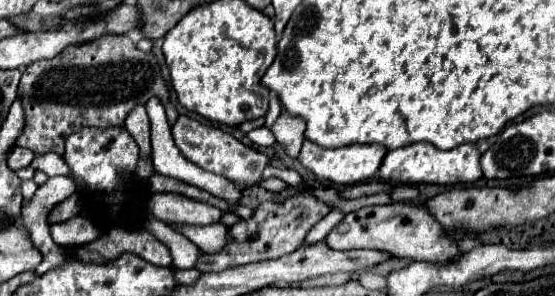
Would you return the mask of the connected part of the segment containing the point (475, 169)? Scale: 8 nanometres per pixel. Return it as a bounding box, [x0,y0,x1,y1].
[379,143,483,185]

